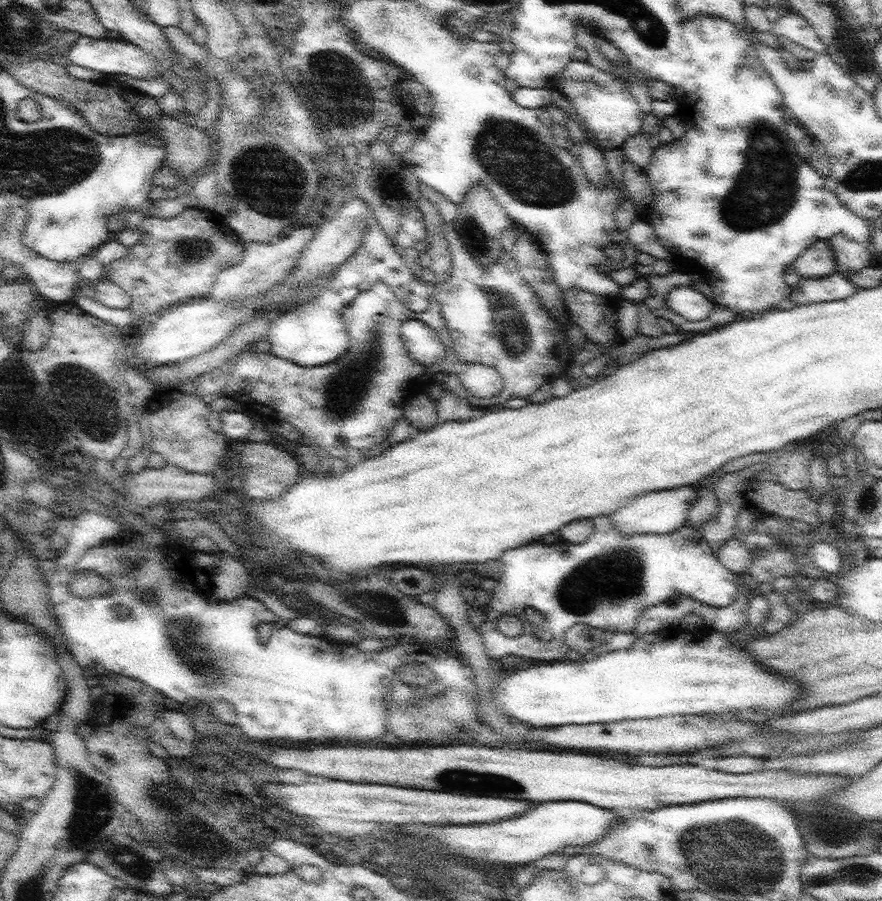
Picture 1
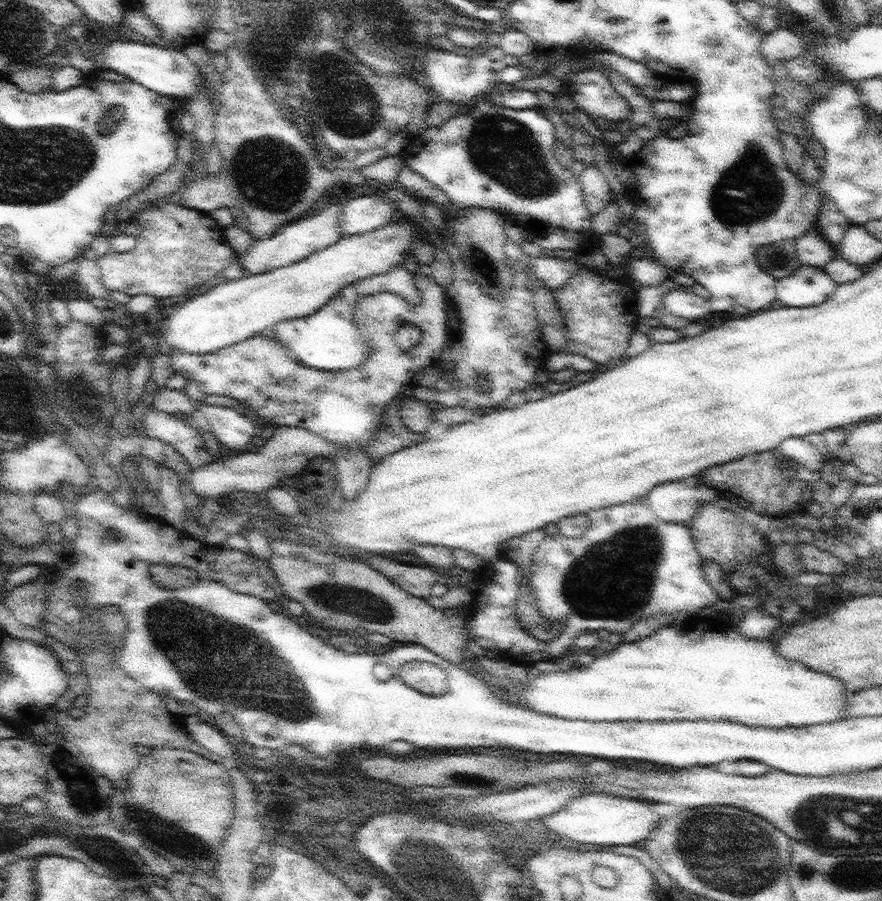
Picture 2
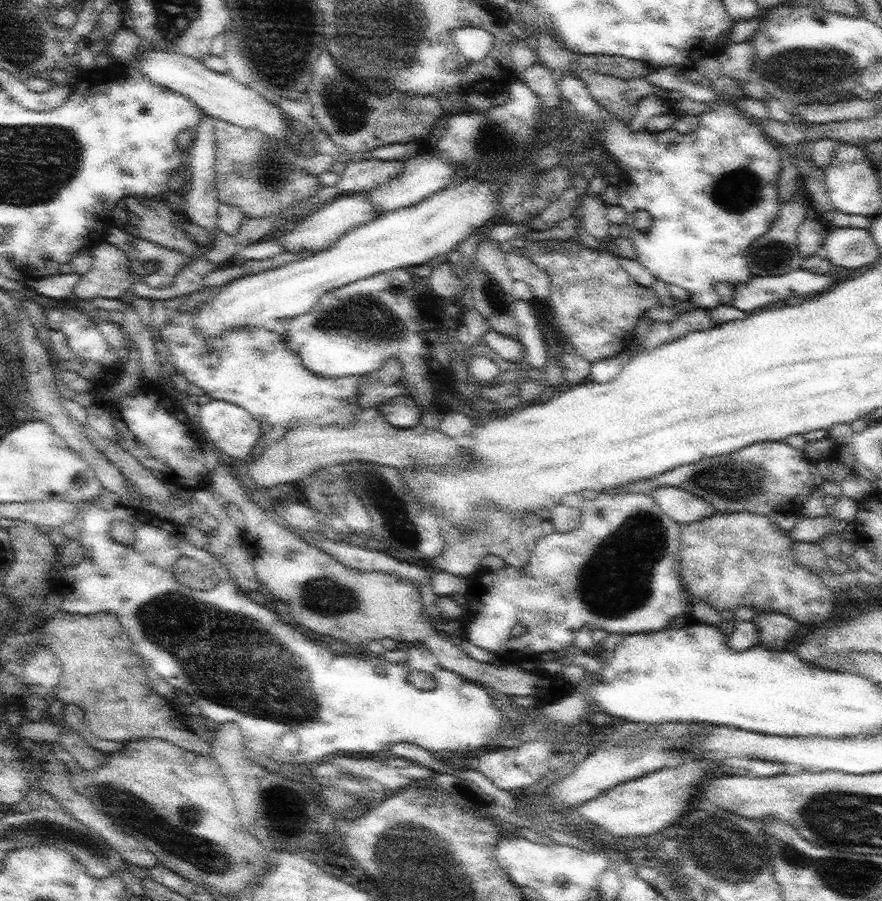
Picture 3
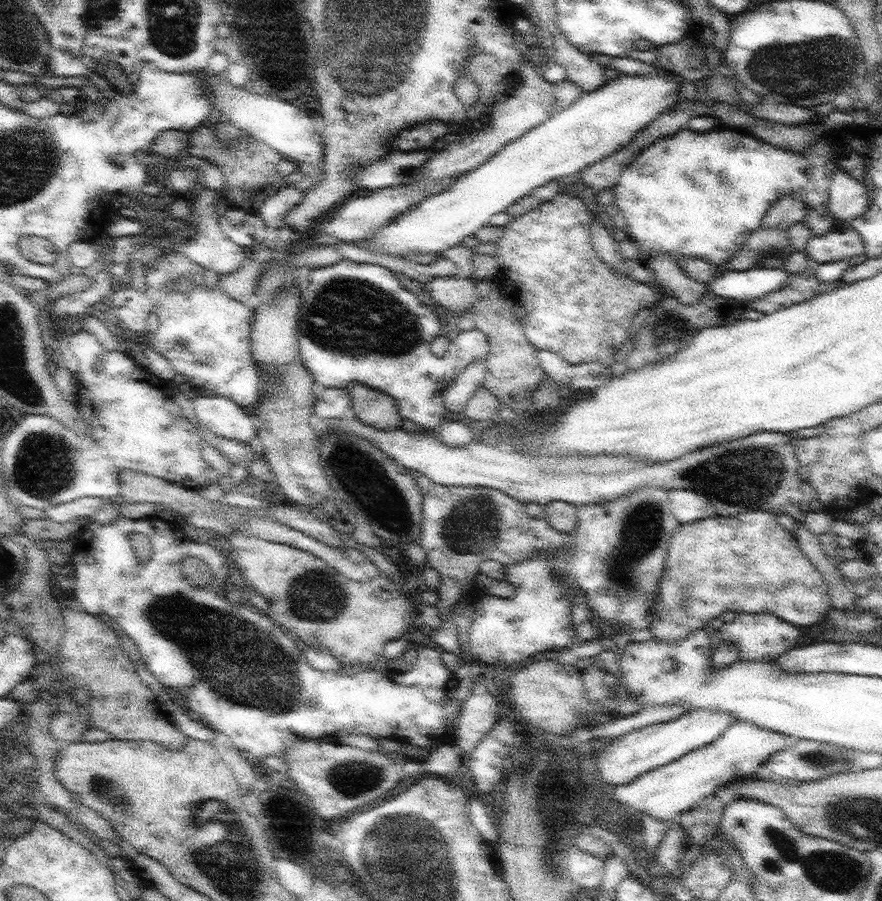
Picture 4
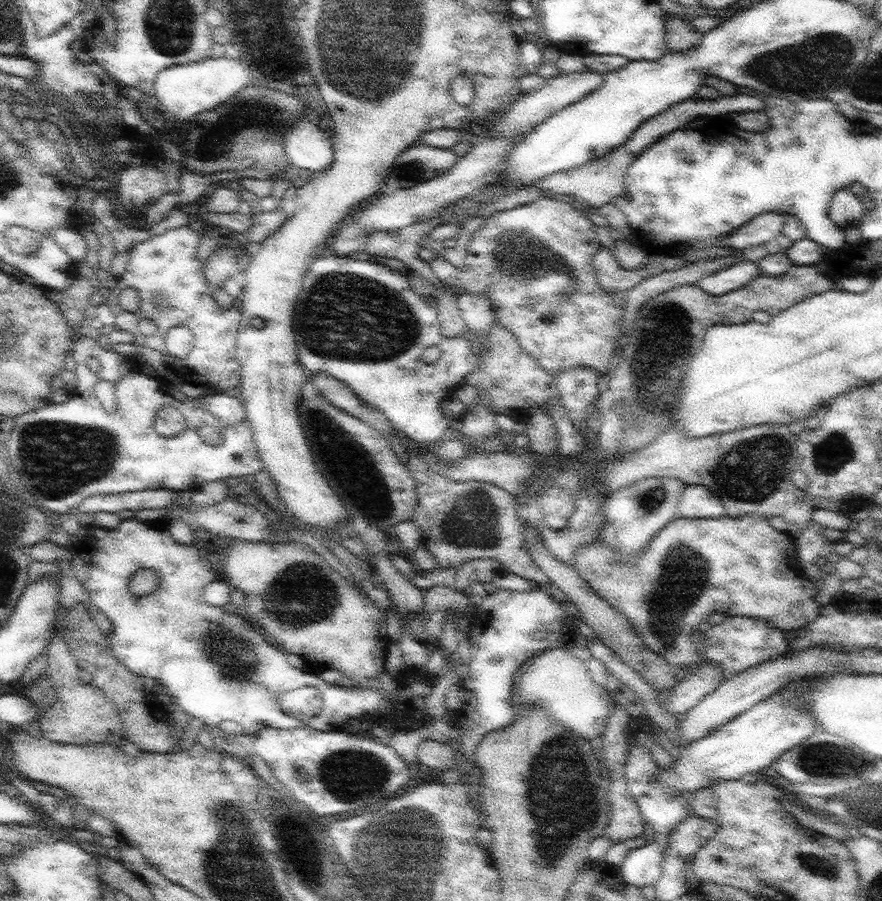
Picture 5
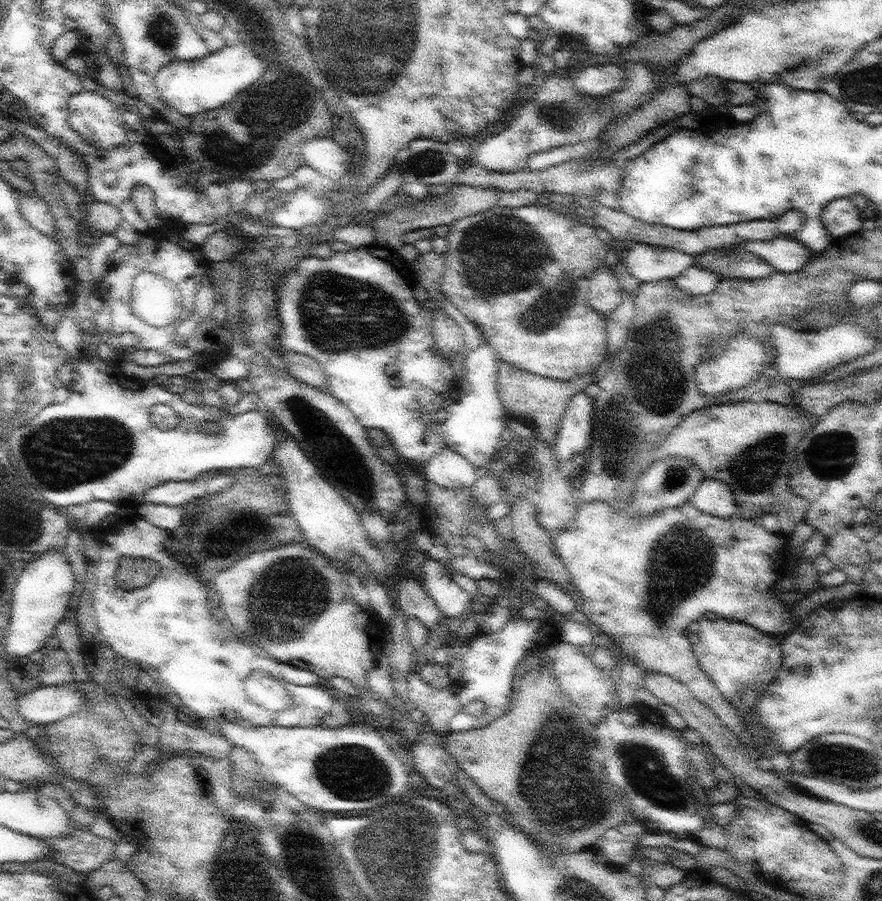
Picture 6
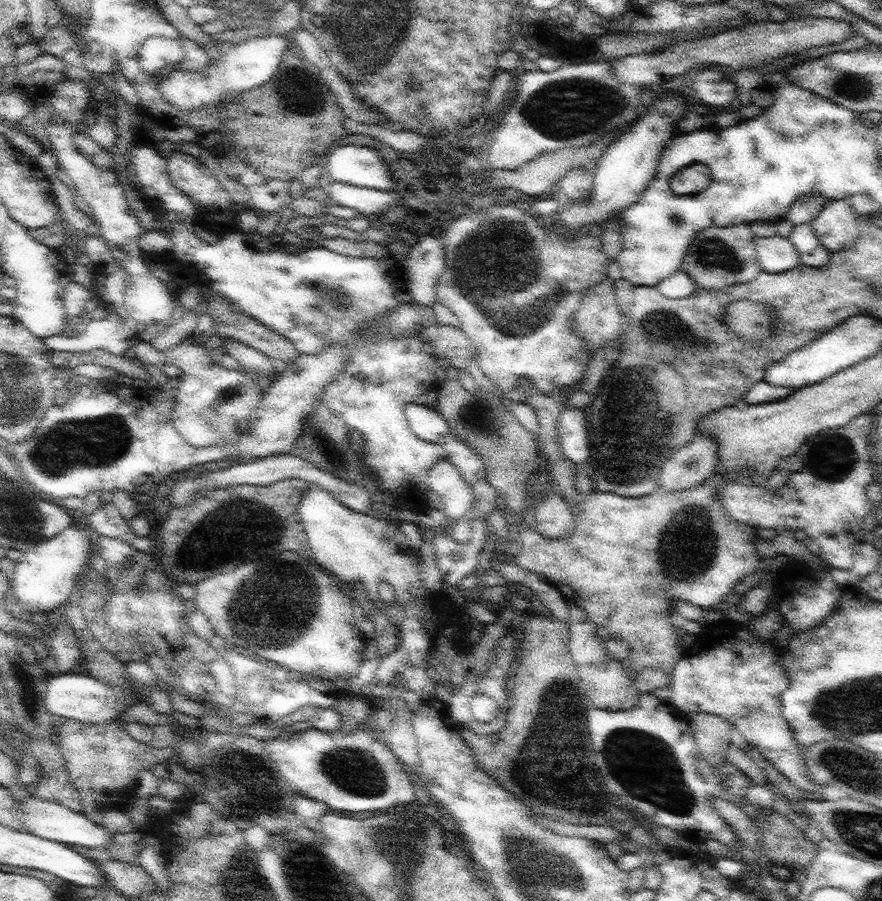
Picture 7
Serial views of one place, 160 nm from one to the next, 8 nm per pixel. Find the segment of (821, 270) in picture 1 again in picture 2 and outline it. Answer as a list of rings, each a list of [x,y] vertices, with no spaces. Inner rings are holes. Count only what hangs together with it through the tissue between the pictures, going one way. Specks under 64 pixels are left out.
[[[810,228],[806,236],[795,242],[795,251],[801,264],[822,267],[835,255],[836,250],[816,228]]]

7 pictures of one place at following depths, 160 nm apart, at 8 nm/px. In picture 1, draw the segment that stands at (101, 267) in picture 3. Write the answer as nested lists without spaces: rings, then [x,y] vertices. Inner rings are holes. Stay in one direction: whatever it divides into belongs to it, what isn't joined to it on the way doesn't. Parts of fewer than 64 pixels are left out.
[[[202,206],[189,208],[170,219],[145,217],[139,230],[142,238],[138,240],[138,244],[130,247],[126,256],[105,266],[105,277],[121,286],[132,297],[129,309],[136,320],[138,316],[158,312],[158,308],[208,297],[216,277],[226,268],[240,264],[245,251],[239,236],[228,227],[228,217]]]

